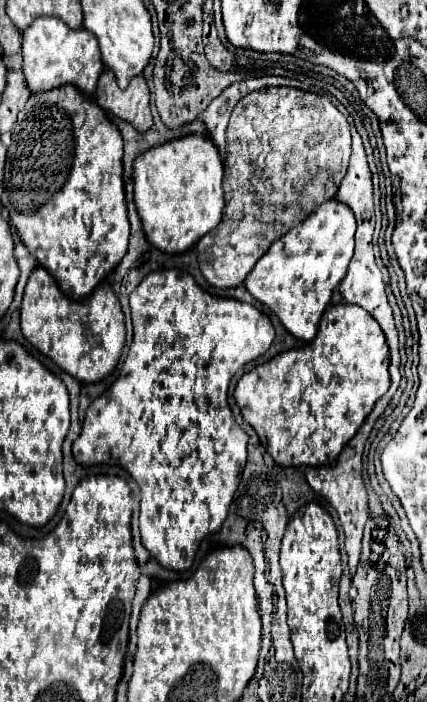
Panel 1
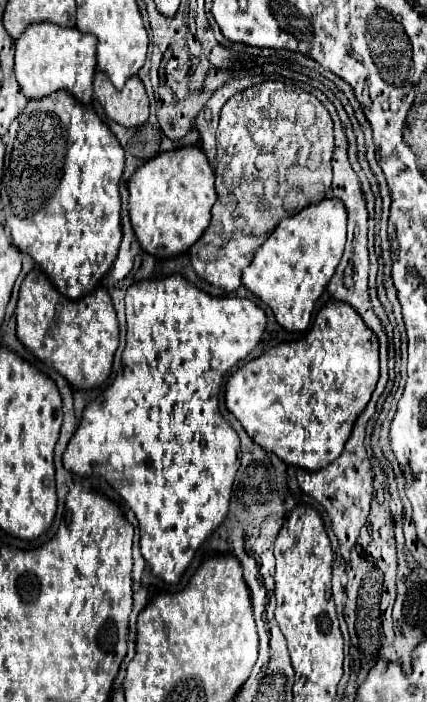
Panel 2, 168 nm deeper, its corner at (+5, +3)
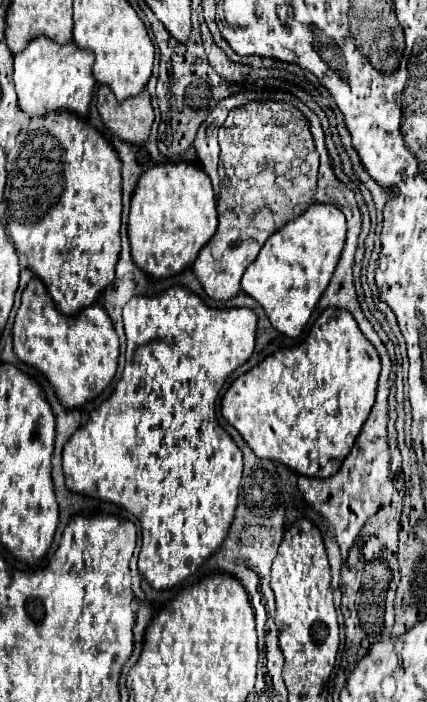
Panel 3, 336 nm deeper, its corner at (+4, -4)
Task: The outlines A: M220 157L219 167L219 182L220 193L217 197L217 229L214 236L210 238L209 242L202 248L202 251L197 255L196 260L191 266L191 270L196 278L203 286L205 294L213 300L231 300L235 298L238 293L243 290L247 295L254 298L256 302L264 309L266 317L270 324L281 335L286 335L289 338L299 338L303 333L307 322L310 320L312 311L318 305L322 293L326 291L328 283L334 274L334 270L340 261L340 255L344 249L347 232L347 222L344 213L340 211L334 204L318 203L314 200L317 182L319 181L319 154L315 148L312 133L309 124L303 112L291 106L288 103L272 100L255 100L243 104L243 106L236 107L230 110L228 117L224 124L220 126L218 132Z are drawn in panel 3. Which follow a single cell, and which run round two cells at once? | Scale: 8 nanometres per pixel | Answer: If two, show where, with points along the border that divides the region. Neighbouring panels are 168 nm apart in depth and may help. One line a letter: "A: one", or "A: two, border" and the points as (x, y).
A: two, border (314, 200), (282, 225), (261, 246), (243, 271), (240, 278), (241, 289)

